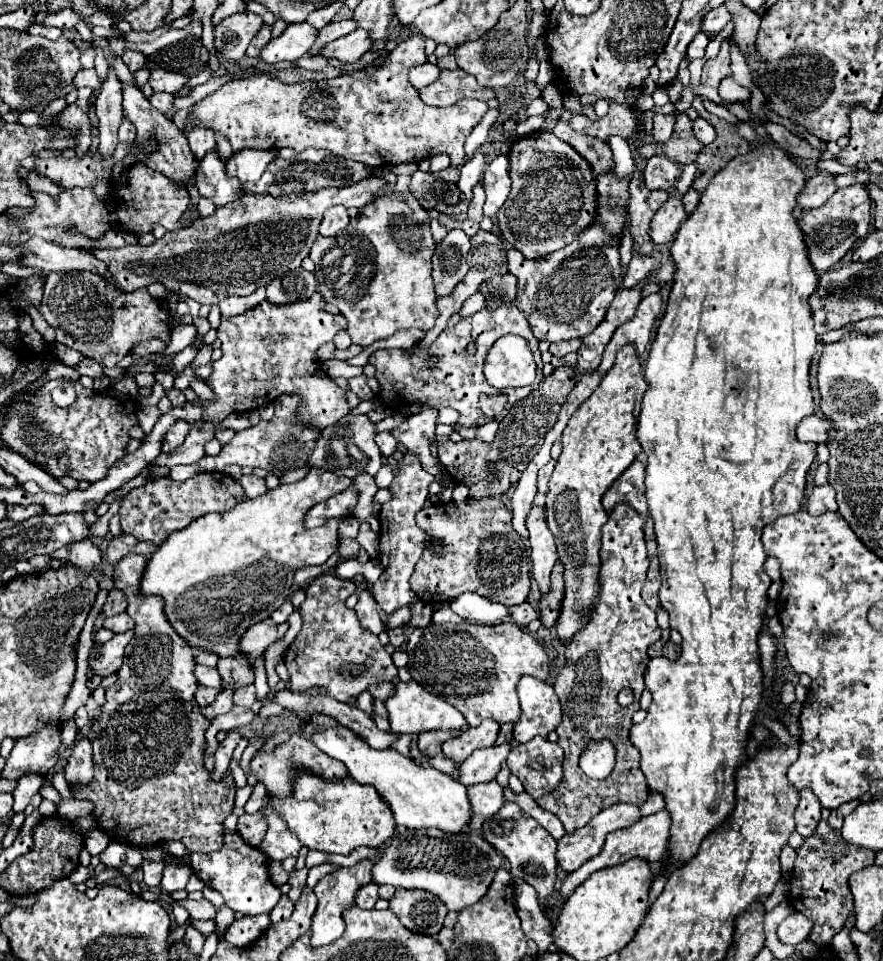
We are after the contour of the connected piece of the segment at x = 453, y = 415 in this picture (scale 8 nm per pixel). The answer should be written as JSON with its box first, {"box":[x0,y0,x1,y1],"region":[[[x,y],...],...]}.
{"box":[438,407,460,425],"region":[[[440,407],[440,415],[438,415],[438,423],[446,423],[446,425],[456,425],[460,413],[452,407]]]}

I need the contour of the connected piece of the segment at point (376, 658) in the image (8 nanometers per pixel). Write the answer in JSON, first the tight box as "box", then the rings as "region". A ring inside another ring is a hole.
{"box":[284,575,398,701],"region":[[[320,575],[320,581],[314,579],[308,589],[306,589],[306,601],[298,607],[298,613],[302,617],[302,631],[294,639],[292,647],[288,649],[288,659],[284,659],[288,673],[290,673],[290,691],[294,693],[308,693],[312,687],[324,689],[330,697],[338,701],[348,701],[350,697],[362,693],[368,689],[368,685],[382,683],[382,681],[392,681],[398,677],[398,669],[392,663],[392,657],[386,653],[384,645],[374,637],[372,633],[366,633],[362,625],[358,625],[358,617],[352,609],[346,607],[346,599],[356,591],[356,583],[350,579],[340,579],[336,575]],[[342,665],[364,665],[364,671],[358,677],[346,677],[340,667]]]}

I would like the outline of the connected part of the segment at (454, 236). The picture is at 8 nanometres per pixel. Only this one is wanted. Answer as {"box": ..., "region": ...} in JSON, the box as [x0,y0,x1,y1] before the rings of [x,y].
{"box":[432,229,470,297],"region":[[[452,229],[436,245],[432,255],[432,279],[440,297],[450,295],[458,281],[468,273],[466,255],[470,251],[470,237],[462,229]]]}

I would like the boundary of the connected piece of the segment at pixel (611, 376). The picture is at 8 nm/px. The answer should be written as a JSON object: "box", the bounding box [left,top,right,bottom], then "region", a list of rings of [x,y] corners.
{"box":[546,295,662,645],"region":[[[648,295],[640,301],[638,309],[636,309],[636,315],[634,319],[622,323],[610,343],[606,345],[604,349],[604,357],[602,357],[602,363],[598,367],[600,373],[606,373],[610,367],[610,371],[602,377],[600,385],[594,389],[594,393],[586,399],[586,403],[582,403],[574,415],[570,417],[564,433],[562,433],[562,453],[558,457],[558,465],[552,473],[552,479],[550,479],[550,491],[546,495],[546,521],[548,521],[548,527],[550,531],[554,533],[554,539],[556,539],[556,547],[558,547],[558,559],[564,563],[566,567],[566,573],[564,573],[564,579],[566,579],[566,595],[564,595],[564,603],[562,603],[562,613],[558,617],[558,623],[556,623],[556,633],[562,641],[562,645],[566,645],[566,641],[570,641],[570,637],[582,629],[582,625],[586,625],[586,617],[588,617],[588,611],[590,611],[590,605],[594,603],[594,597],[596,597],[596,591],[598,591],[598,569],[600,569],[600,529],[602,525],[608,521],[608,515],[602,507],[602,495],[604,491],[612,485],[612,481],[638,457],[638,453],[642,451],[640,447],[640,441],[636,437],[636,419],[638,419],[638,413],[640,413],[640,405],[642,405],[642,397],[644,393],[648,391],[648,383],[644,379],[644,371],[642,371],[642,363],[640,363],[640,357],[638,353],[642,355],[644,353],[644,347],[648,345],[650,341],[650,333],[652,333],[652,327],[654,327],[654,321],[658,317],[662,309],[662,297],[660,295]]]}

